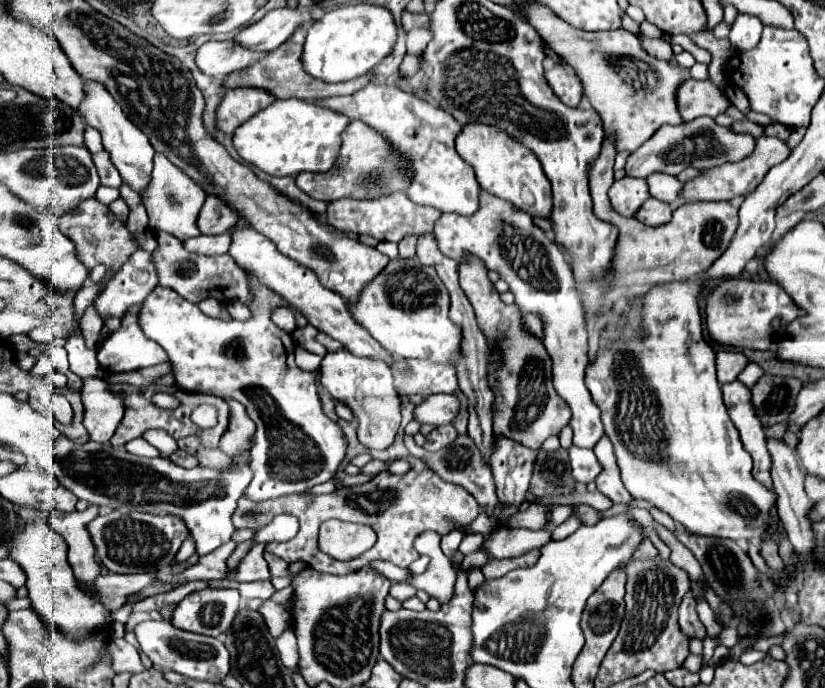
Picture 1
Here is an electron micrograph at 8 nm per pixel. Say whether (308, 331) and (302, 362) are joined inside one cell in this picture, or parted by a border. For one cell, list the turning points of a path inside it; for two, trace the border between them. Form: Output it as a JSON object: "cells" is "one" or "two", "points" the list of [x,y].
{"cells":"two","points":[[297,346],[303,347],[304,349],[307,349],[308,351],[315,353],[316,355],[320,355],[320,357],[323,358]]}

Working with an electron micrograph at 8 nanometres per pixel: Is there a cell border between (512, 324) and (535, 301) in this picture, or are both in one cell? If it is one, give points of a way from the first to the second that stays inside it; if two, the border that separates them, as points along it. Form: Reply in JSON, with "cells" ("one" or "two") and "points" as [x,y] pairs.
{"cells":"two","points":[[515,304],[518,307],[520,307],[520,309],[523,311],[523,314]]}

